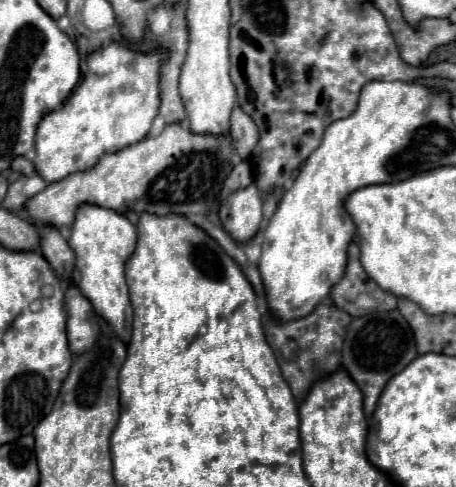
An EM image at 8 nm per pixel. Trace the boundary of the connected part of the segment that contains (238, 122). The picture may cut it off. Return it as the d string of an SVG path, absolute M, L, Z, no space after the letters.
M236 105L232 111L232 139L236 153L246 161L258 141L258 129L254 121L240 109L240 105Z

